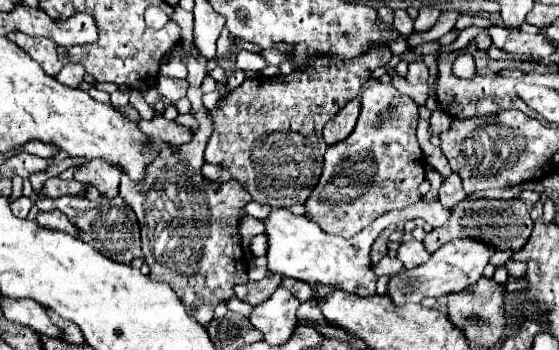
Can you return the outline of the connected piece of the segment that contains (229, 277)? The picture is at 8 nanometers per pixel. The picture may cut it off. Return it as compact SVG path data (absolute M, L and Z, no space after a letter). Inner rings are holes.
M178 45L182 61L188 67L188 93L186 97L192 103L190 115L196 119L196 127L192 127L192 141L180 145L174 155L166 159L154 159L146 173L164 173L162 181L146 181L140 179L132 183L128 175L120 179L120 197L134 209L140 229L142 229L142 251L144 261L150 267L150 275L158 275L158 279L166 281L176 295L186 305L186 313L192 315L198 323L208 325L214 319L216 305L234 297L234 285L246 283L248 275L242 275L242 261L246 273L246 259L240 249L238 235L238 211L252 201L250 193L244 191L236 181L228 183L212 183L204 179L204 147L212 133L212 121L208 111L202 105L200 83L206 77L208 59L188 55L182 45ZM202 253L216 253L214 259L198 259Z

